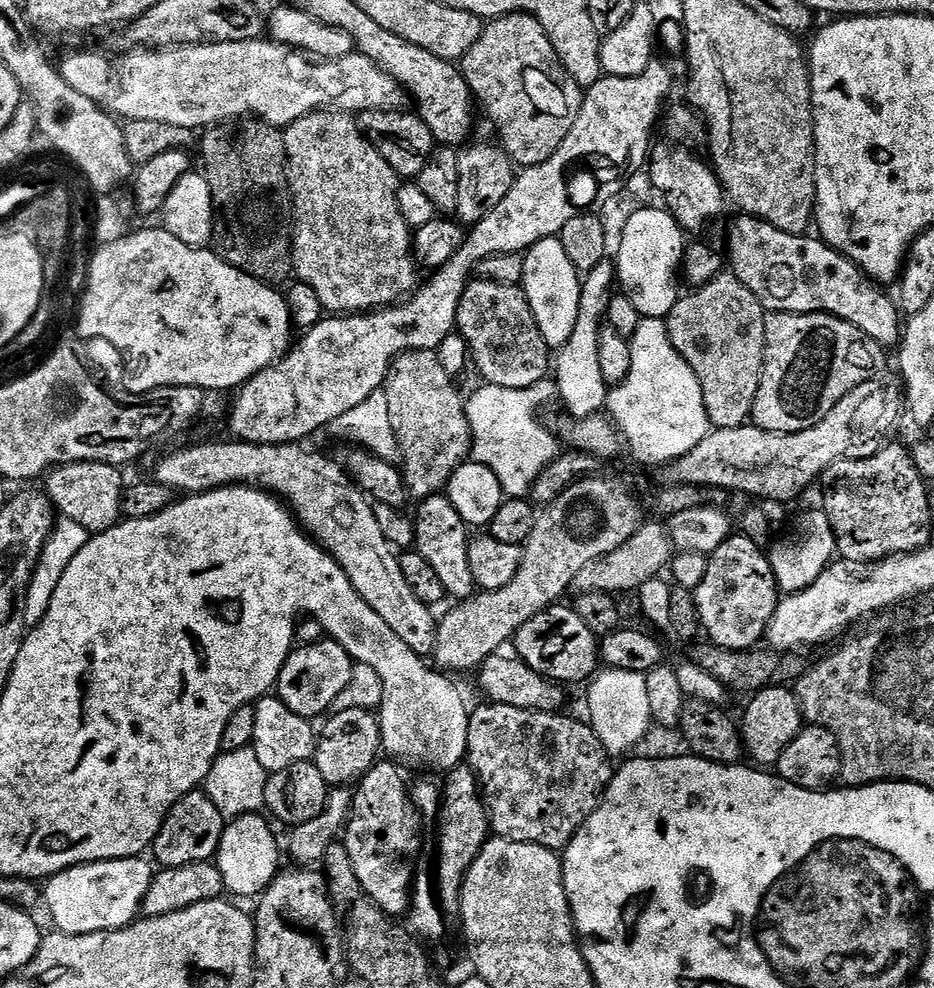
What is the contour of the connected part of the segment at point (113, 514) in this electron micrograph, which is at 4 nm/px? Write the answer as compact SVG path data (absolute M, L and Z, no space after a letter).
M84 462L57 465L46 476L44 486L53 507L63 517L74 520L95 534L110 529L122 516L122 498L126 488L123 472L117 465L108 463Z

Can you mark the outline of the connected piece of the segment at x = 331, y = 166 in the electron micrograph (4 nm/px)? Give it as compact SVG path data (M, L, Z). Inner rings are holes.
M321 110L311 112L302 118L298 118L293 124L283 129L284 141L286 142L286 154L288 155L288 185L292 188L292 206L294 209L294 231L292 233L292 266L295 275L305 284L314 288L322 306L332 314L363 314L373 310L399 304L405 298L412 295L418 287L416 272L418 265L416 257L412 255L413 229L409 228L406 218L402 218L398 206L398 190L401 181L396 172L378 154L378 150L368 140L367 136L360 131L360 126L355 115L339 110Z

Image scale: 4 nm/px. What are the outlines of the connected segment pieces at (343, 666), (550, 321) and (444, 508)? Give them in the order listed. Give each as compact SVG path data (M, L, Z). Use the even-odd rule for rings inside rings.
M323 639L317 644L308 644L305 648L297 647L292 651L276 680L275 695L294 714L302 717L323 717L335 705L338 694L346 690L346 682L350 682L352 677L354 661L351 654L335 640Z
M542 238L523 253L520 284L524 297L530 302L534 322L538 322L538 330L542 330L542 338L546 338L549 349L559 350L566 346L566 342L570 342L570 334L574 334L574 322L578 322L581 283L582 274L574 262L570 262L566 246L562 246L559 238Z
M443 493L428 496L419 501L417 507L418 512L414 514L415 551L431 565L449 597L454 596L452 598L456 600L468 599L476 590L473 571L470 570L468 525Z

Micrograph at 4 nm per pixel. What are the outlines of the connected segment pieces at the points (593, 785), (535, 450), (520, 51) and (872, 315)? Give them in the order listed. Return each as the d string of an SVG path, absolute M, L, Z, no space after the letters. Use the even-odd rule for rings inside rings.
M491 702L471 709L466 760L478 777L490 828L495 835L503 836L506 840L563 850L600 803L614 775L613 761L595 736L592 725L583 719L575 720L572 716L564 715L559 711L539 712Z
M544 379L522 390L481 383L476 396L468 396L464 409L472 431L472 451L475 463L494 470L502 482L505 497L527 497L538 474L558 455L558 436L551 427L540 421L540 411L557 399L555 383Z
M527 14L499 16L497 20L491 21L478 42L474 42L472 49L464 56L462 73L473 97L479 103L480 100L484 103L489 118L496 123L500 131L499 143L512 163L521 169L538 166L548 160L554 150L558 150L570 132L570 126L574 126L574 118L578 118L578 110L584 101L584 92L562 66L546 30Z
M740 214L737 217L737 220L728 228L726 256L730 261L730 271L759 298L768 312L797 312L798 314L829 312L832 316L858 326L858 330L870 334L870 338L874 338L886 350L892 350L892 347L895 349L901 343L902 312L897 301L893 297L892 301L884 293L887 291L869 278L854 261L846 258L842 252L834 250L815 235L799 236L796 233L799 231L759 220L756 216Z

